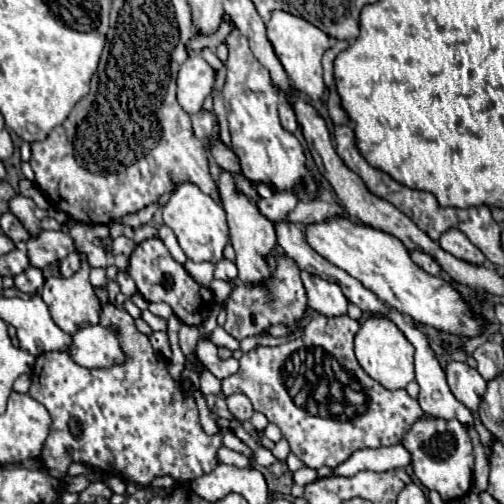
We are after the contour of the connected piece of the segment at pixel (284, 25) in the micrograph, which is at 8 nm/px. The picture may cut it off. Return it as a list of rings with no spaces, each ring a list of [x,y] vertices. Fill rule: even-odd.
[[[275,11],[273,17],[267,21],[267,35],[269,41],[277,53],[277,57],[281,59],[281,65],[285,67],[293,87],[301,93],[305,93],[311,101],[321,99],[325,85],[323,85],[323,69],[321,69],[321,57],[323,53],[331,47],[331,39],[317,29],[315,25],[311,25],[309,21],[289,15],[285,11]]]

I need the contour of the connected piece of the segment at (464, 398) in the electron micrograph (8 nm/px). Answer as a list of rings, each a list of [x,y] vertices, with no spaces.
[[[451,361],[445,367],[445,377],[451,393],[471,411],[477,411],[481,395],[485,393],[485,379],[479,375],[479,371],[467,363]]]

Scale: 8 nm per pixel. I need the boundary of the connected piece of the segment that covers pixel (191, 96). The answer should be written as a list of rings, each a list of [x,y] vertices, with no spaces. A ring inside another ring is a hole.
[[[191,55],[179,71],[177,79],[177,99],[179,105],[189,113],[197,113],[205,101],[205,97],[211,93],[215,83],[215,73],[209,63],[205,63],[203,57]]]

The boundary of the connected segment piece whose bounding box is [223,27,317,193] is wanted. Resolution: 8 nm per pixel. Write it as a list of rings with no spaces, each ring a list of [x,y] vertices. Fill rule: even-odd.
[[[233,27],[225,37],[225,45],[229,49],[229,57],[225,61],[227,79],[223,87],[223,99],[227,109],[231,145],[241,159],[245,175],[255,183],[273,183],[277,191],[285,191],[303,179],[307,193],[315,193],[317,185],[313,183],[311,171],[305,167],[305,153],[301,143],[279,123],[279,91],[273,87],[269,71],[255,59],[249,49],[249,41],[239,33],[237,27]]]

